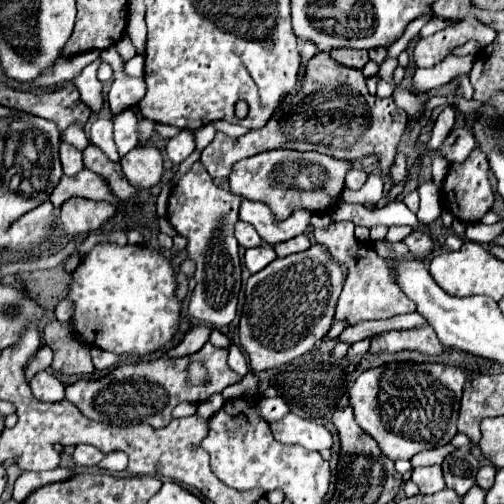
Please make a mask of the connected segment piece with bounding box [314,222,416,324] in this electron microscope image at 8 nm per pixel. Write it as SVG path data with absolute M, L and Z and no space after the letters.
M334 222L334 224L330 224L330 228L314 230L314 238L318 244L324 244L330 250L334 260L348 266L348 280L340 294L334 320L346 320L346 324L356 324L362 320L392 318L396 314L408 314L408 312L416 310L414 302L408 300L406 294L396 284L390 264L386 260L378 258L374 248L362 246L356 240L354 222Z

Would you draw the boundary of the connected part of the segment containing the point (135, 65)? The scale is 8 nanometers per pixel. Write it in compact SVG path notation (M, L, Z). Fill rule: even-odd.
M134 56L132 60L128 60L124 64L124 72L128 76L134 76L134 78L142 78L144 76L144 56Z

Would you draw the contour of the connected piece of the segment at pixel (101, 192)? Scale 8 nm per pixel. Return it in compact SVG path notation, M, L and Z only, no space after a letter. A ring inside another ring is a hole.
M82 170L76 176L62 176L54 192L50 194L50 202L58 210L68 198L88 198L88 200L110 200L118 204L118 198L110 192L108 184L92 170Z

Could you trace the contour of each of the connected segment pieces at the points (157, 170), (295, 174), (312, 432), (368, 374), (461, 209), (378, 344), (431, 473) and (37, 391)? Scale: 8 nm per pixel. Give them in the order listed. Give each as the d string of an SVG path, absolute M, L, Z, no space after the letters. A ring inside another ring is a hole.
M154 146L134 148L122 158L122 170L138 190L152 188L162 178L162 154Z
M268 150L234 164L228 176L228 184L232 194L238 194L248 200L266 202L274 216L278 216L278 220L284 220L298 208L310 212L326 212L332 204L338 202L344 188L344 176L348 170L350 162L336 160L318 152Z
M294 412L278 422L270 422L270 430L282 444L300 444L308 450L328 450L332 446L332 436L322 424L300 418Z
M390 362L362 372L350 388L356 422L380 444L390 460L410 460L414 454L448 444L456 430L466 372L460 366L430 362Z
M478 148L472 150L472 154L468 156L466 162L462 164L450 164L444 186L442 186L442 202L444 208L458 220L462 222L480 222L482 216L492 208L494 204L494 192L488 180L490 174L490 166L488 166L488 158L484 152L480 152Z
M420 326L412 330L392 330L382 336L372 338L370 352L400 352L400 350L418 350L422 354L440 354L444 352L438 336L430 326Z
M424 466L412 470L412 482L418 484L422 494L434 494L444 488L442 468L440 466Z
M38 372L32 380L30 380L30 388L32 394L42 400L42 402L60 402L64 400L64 386L58 378L54 378L48 372Z

